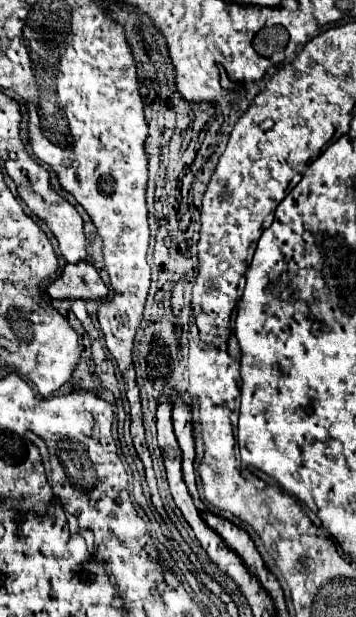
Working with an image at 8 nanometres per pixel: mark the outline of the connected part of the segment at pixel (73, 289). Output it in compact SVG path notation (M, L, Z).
M81 261L77 265L65 265L63 275L47 287L47 293L53 299L83 299L83 301L99 301L105 299L109 289L101 281L97 269Z

